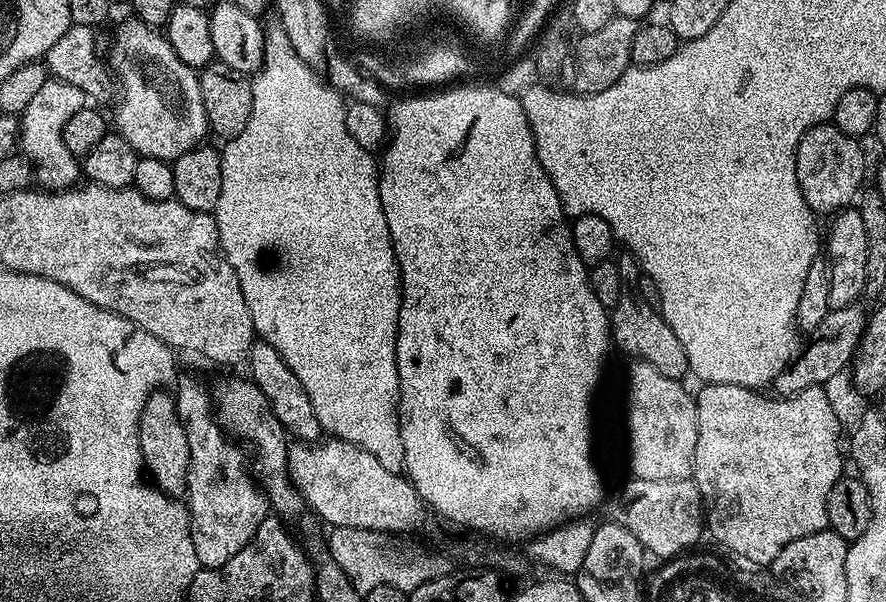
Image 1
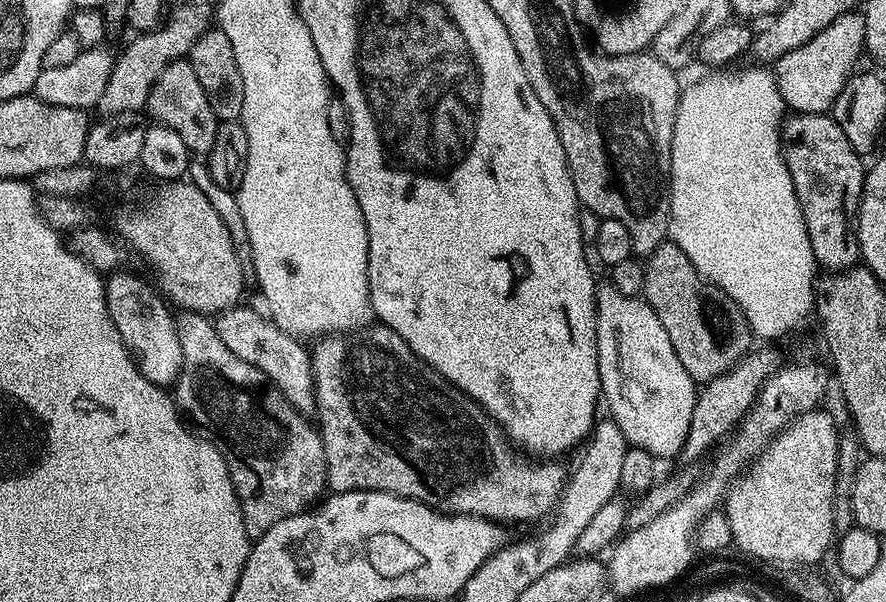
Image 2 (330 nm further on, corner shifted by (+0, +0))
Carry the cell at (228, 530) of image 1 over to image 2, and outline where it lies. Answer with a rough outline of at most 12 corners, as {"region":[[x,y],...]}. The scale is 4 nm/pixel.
{"region":[[205,313],[176,410],[222,454],[248,537],[313,507],[322,438]]}

